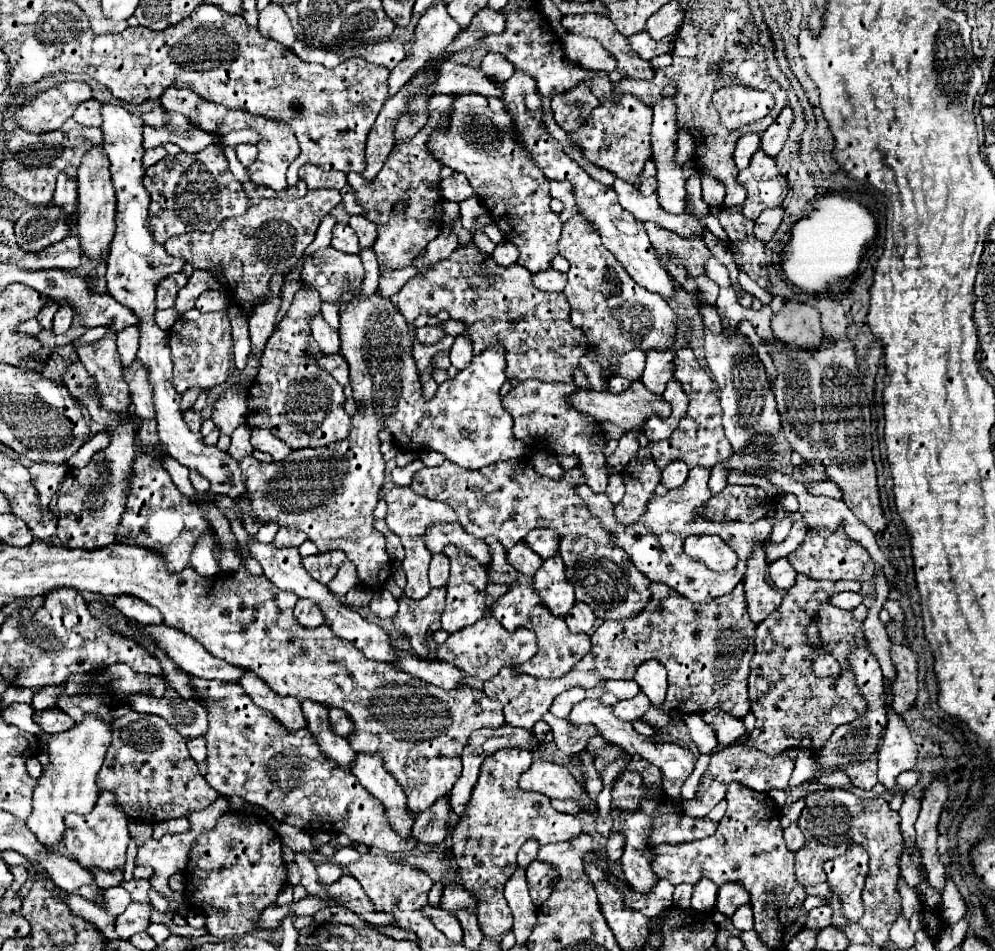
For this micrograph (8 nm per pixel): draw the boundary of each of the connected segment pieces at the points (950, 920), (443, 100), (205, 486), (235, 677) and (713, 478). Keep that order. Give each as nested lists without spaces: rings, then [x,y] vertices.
[[[947,878],[945,888],[943,888],[943,906],[941,906],[943,922],[945,924],[955,924],[965,916],[965,912],[967,912],[967,902],[965,902],[963,894],[951,882],[951,878]]]
[[[435,94],[433,100],[429,100],[429,114],[433,116],[433,120],[429,120],[429,128],[425,128],[425,132],[419,132],[413,140],[409,140],[409,144],[395,144],[373,184],[367,184],[365,178],[359,174],[347,174],[349,186],[353,186],[359,202],[367,210],[367,218],[373,220],[379,228],[379,236],[373,250],[379,258],[379,264],[385,268],[411,266],[413,260],[421,252],[425,252],[427,244],[437,238],[443,228],[443,198],[435,188],[435,184],[441,180],[441,162],[429,156],[427,142],[433,128],[449,120],[451,102],[451,94]]]
[[[190,470],[190,473],[189,477],[195,490],[203,493],[208,492],[210,489],[210,482],[200,474],[196,474],[196,470]]]
[[[165,624],[159,626],[141,626],[141,632],[151,638],[157,648],[161,648],[169,660],[173,660],[181,670],[191,676],[205,678],[205,680],[221,680],[221,682],[239,682],[245,668],[227,664],[225,660],[207,652],[195,638],[167,628]]]
[[[718,463],[713,467],[708,485],[714,496],[727,486],[727,477],[728,470],[722,464]]]

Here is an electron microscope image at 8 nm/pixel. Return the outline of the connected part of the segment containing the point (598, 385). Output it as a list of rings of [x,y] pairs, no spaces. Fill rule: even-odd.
[[[587,354],[581,356],[579,360],[579,366],[585,370],[585,374],[589,376],[591,384],[593,384],[593,390],[603,390],[603,382],[601,382],[601,364],[597,360],[591,360]]]

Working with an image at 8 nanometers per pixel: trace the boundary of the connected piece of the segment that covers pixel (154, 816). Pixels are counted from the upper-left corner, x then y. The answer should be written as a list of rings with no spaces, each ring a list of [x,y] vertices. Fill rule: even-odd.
[[[133,710],[113,720],[113,740],[97,774],[97,788],[113,792],[129,818],[147,824],[159,824],[195,810],[205,810],[219,796],[217,790],[207,784],[205,776],[199,774],[195,760],[189,756],[185,738],[163,718]]]

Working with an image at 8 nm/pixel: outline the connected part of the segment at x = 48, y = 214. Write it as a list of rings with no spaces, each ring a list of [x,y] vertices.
[[[55,204],[31,206],[15,222],[15,236],[23,250],[41,252],[43,248],[73,236],[75,222],[75,216],[67,218],[67,214]]]

